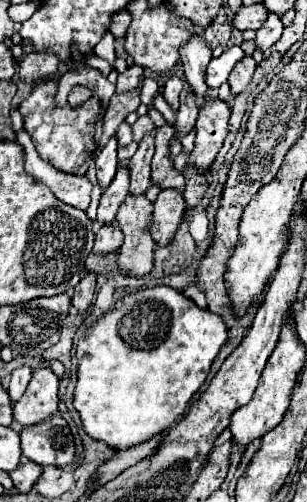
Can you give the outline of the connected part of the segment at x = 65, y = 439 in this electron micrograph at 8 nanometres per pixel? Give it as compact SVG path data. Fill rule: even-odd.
M54 415L46 423L24 427L20 433L22 453L38 465L72 465L76 457L74 437L62 415Z

